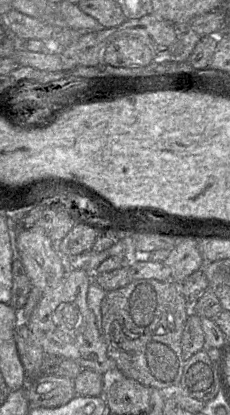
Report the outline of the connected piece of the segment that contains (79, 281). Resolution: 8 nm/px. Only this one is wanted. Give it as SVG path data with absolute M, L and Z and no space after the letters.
M68 269L56 286L43 290L41 299L29 318L28 328L46 355L71 359L83 369L103 374L108 370L118 369L116 362L107 355L107 344L87 304L91 282L92 273Z

